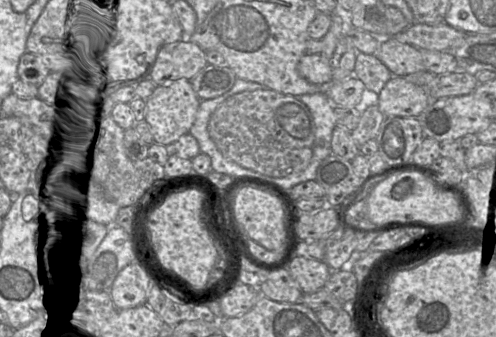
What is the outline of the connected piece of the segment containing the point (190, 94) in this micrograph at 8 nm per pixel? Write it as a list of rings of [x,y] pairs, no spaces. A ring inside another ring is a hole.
[[[180,79],[157,87],[145,101],[144,121],[151,127],[154,143],[170,146],[181,136],[189,133],[196,119],[201,99],[196,95],[189,80]]]

